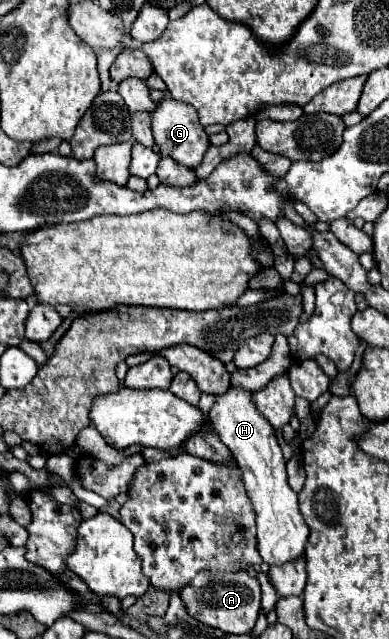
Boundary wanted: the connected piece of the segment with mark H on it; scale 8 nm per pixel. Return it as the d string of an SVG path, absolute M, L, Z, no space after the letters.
M229 387L225 395L217 397L213 409L209 411L211 427L219 435L219 439L229 447L233 453L239 469L243 471L243 483L247 487L247 493L251 495L253 507L257 511L257 547L263 557L263 561L271 567L269 569L269 581L275 587L279 597L291 597L301 595L305 587L305 545L309 539L309 527L299 511L299 499L297 493L287 483L285 473L285 459L281 453L281 447L275 439L275 431L269 425L267 419L263 419L261 413L257 413L255 405L251 403L249 391L239 391Z

